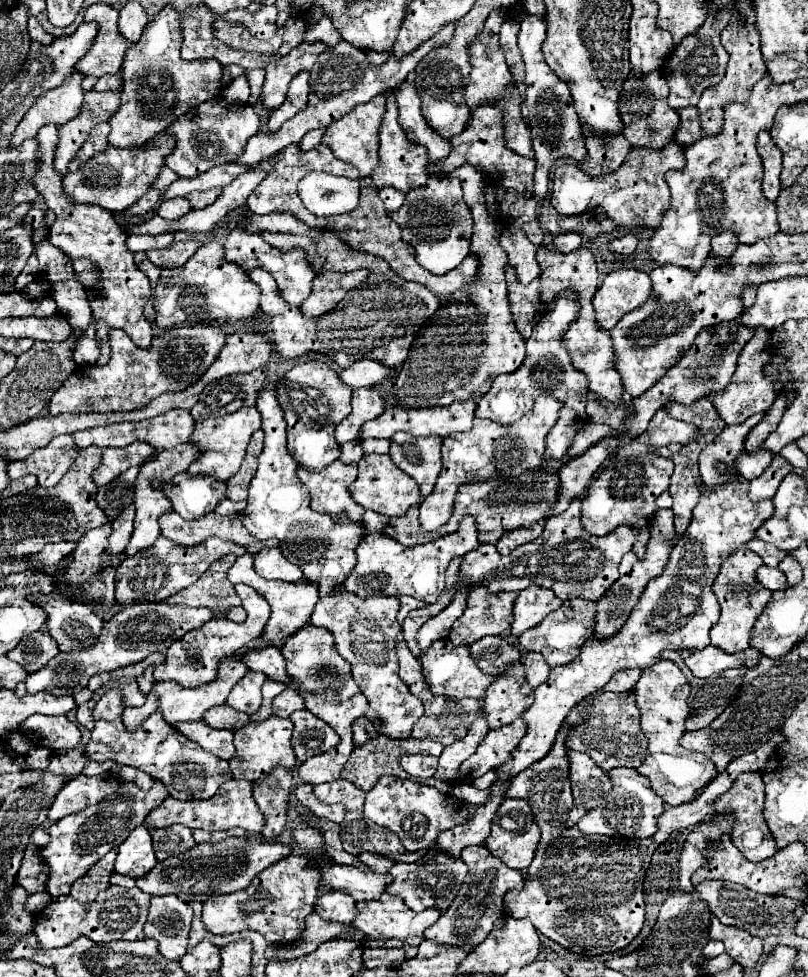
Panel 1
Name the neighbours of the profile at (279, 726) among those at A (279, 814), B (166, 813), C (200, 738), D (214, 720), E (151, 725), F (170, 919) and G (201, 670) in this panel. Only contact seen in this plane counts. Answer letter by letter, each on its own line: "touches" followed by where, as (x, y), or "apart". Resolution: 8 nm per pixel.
A: touches (271, 769)
B: touches (242, 778)
C: touches (234, 747)
D: touches (241, 726)
E: touches (230, 769)
F: apart
G: apart

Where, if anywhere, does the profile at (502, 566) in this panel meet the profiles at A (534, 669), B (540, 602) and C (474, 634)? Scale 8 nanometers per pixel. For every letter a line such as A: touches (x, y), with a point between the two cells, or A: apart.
A: apart
B: touches (545, 587)
C: touches (493, 592)

